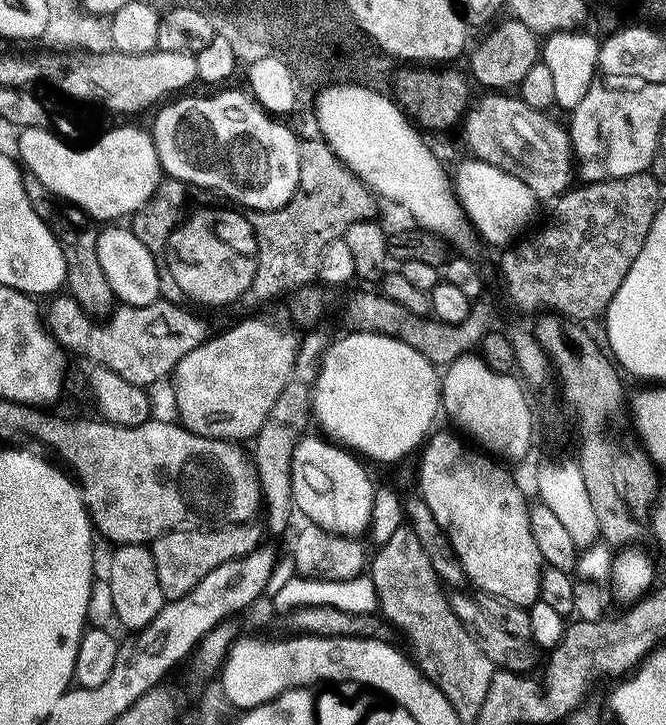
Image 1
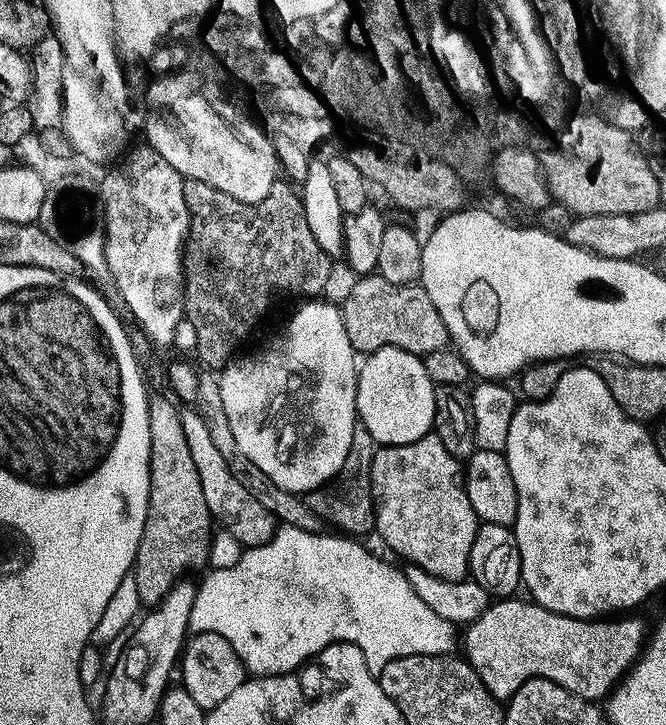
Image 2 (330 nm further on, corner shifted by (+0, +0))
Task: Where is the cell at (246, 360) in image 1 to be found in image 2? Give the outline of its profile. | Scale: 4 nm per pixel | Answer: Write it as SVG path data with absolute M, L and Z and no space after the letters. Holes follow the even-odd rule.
M379 274L365 276L348 292L342 303L344 323L357 353L371 354L383 348L400 348L421 358L449 347L450 337L438 306L422 286L394 285Z

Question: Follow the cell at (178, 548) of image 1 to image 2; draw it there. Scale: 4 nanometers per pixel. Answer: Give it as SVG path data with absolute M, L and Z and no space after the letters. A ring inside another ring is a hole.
M153 399L149 403L148 409L152 417L150 418L150 438L152 439L152 485L150 486L150 506L148 507L148 517L146 518L146 530L142 534L142 542L138 546L136 555L136 567L134 575L138 582L138 596L140 603L145 609L151 610L159 607L167 595L174 590L176 584L183 581L189 574L187 572L196 572L199 568L207 569L209 567L209 556L211 554L212 539L214 535L214 521L212 511L207 505L206 494L203 493L202 482L198 476L198 470L194 464L194 457L190 454L190 446L184 437L183 415L181 409L176 409L168 400Z

